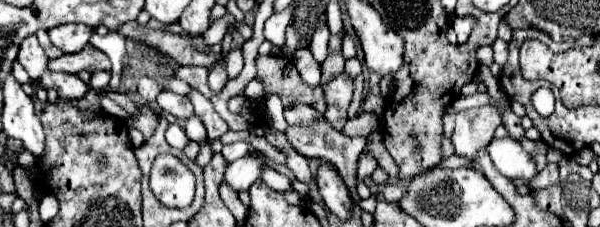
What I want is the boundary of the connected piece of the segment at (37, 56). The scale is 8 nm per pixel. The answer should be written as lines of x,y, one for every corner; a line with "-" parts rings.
31,34
27,36
21,46
19,46
19,54
17,60
23,64
23,68
29,72
31,80
35,82
43,72
47,72
47,56
43,52
43,48
37,42
37,36

